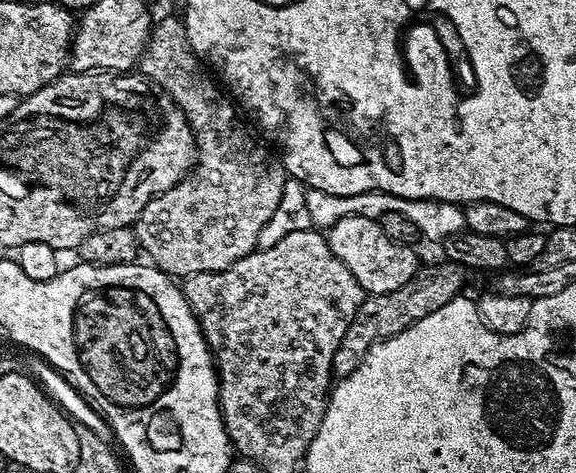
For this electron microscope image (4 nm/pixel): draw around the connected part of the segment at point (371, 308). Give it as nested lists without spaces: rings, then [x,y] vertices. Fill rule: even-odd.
[[[446,259],[440,260],[440,262],[432,273],[425,274],[426,272],[424,272],[422,275],[416,276],[414,281],[397,287],[397,291],[376,293],[364,300],[353,323],[349,323],[349,331],[345,331],[345,339],[341,339],[341,343],[333,355],[331,371],[336,378],[342,379],[350,375],[378,341],[405,331],[417,319],[425,319],[425,315],[437,311],[437,307],[452,304],[455,298],[464,292],[463,284],[469,277],[469,270],[464,265],[458,265]]]

